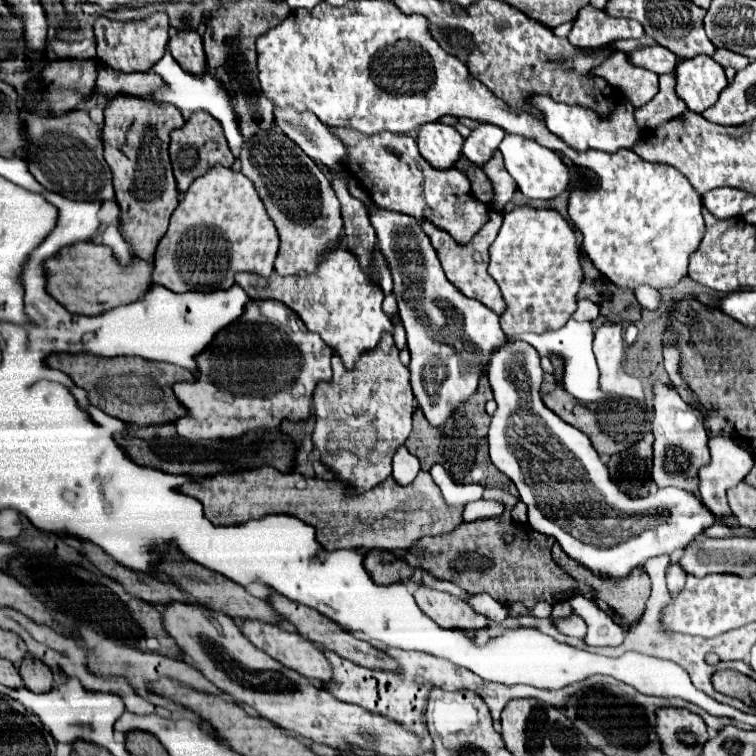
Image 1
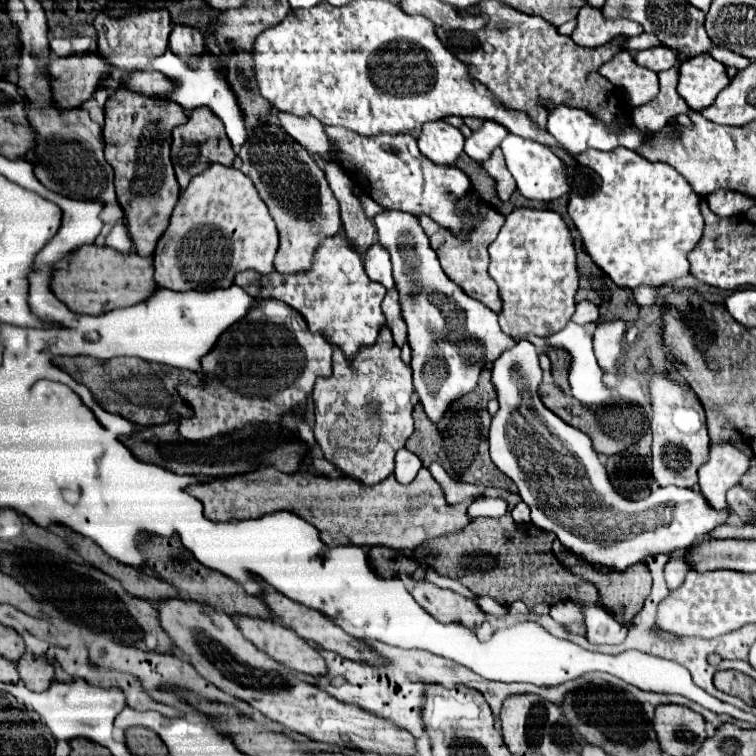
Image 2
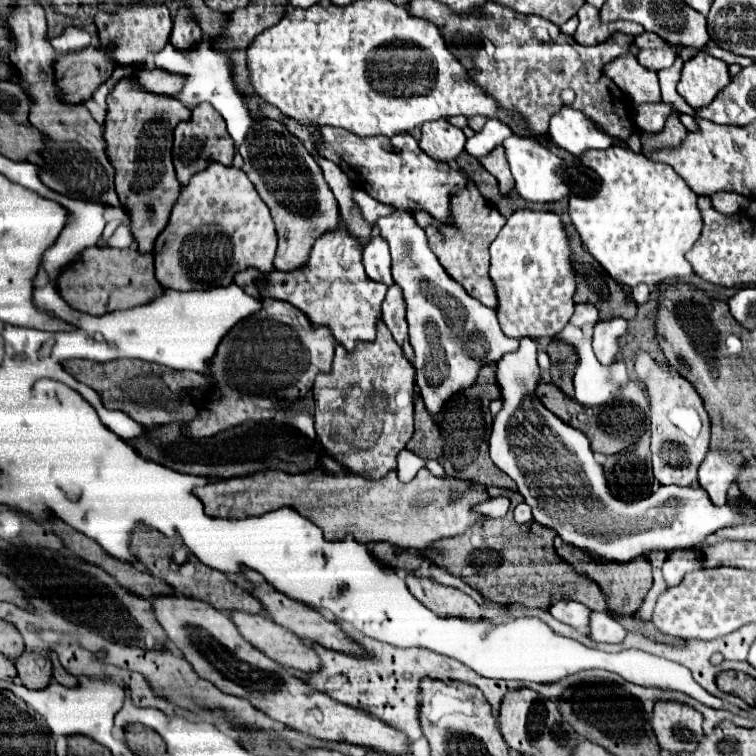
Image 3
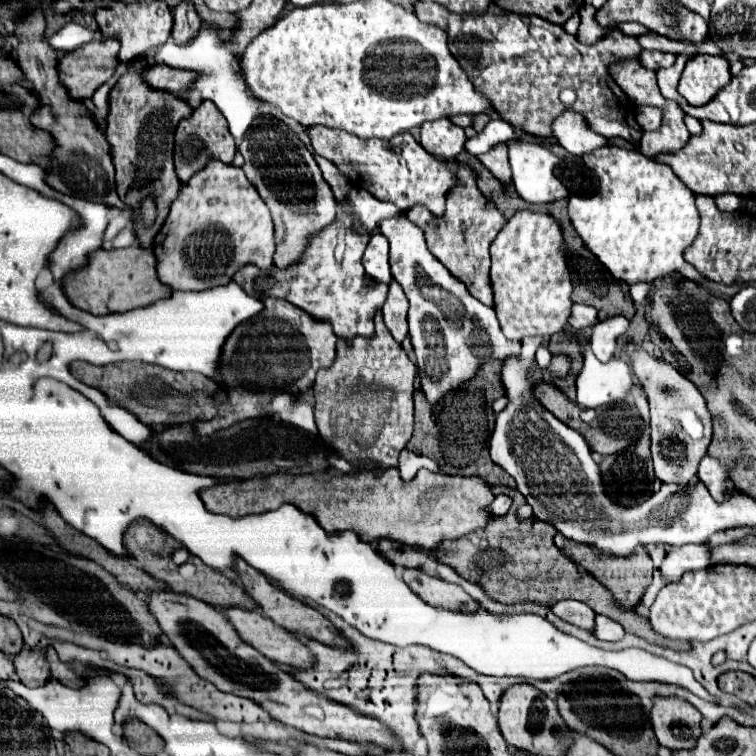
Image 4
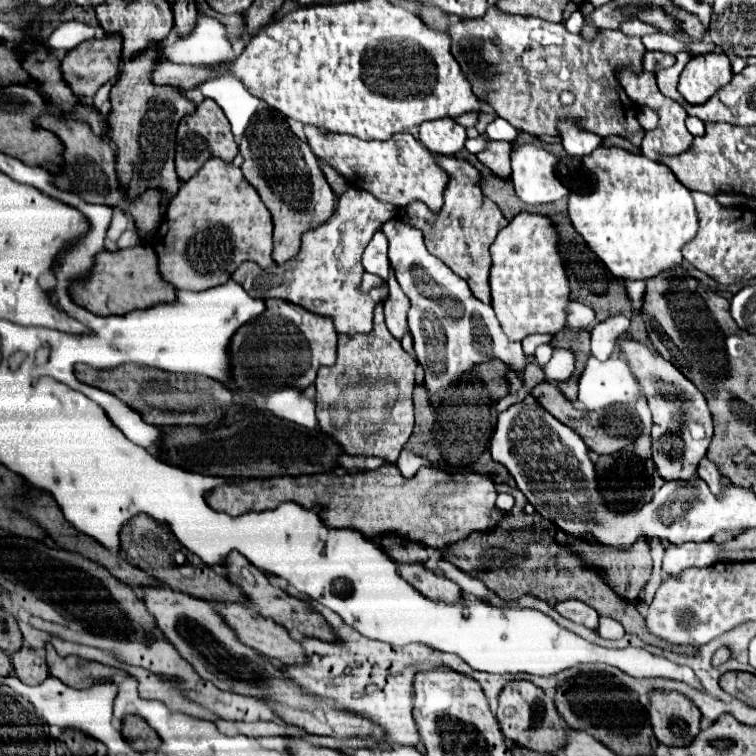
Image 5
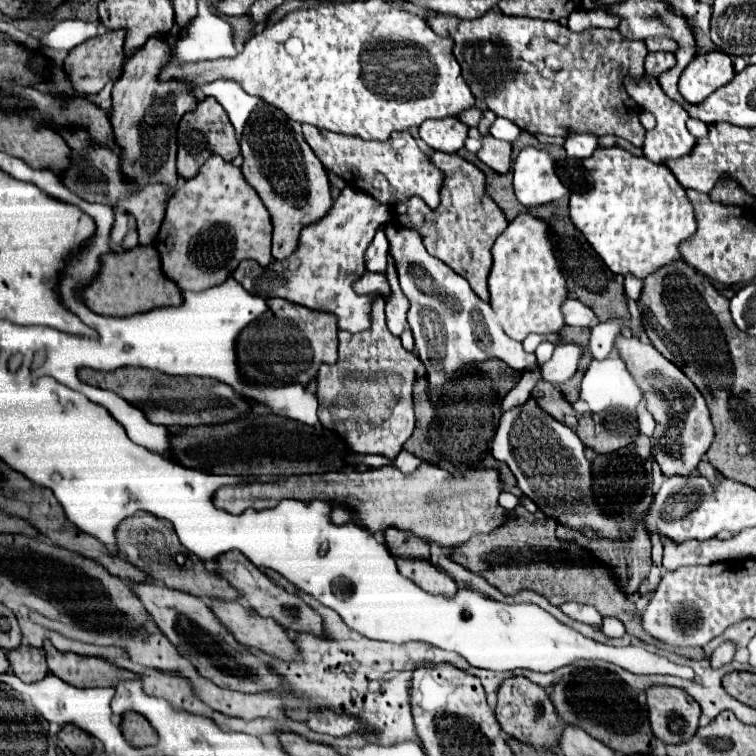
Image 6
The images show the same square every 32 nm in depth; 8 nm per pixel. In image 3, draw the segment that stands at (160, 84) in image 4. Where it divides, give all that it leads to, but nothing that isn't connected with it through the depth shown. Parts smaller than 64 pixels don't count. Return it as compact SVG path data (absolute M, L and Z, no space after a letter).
M160 68L140 70L136 72L136 78L144 90L156 94L176 96L176 92L180 92L180 88L184 86L184 80L180 80L180 76L172 76L172 72L164 72Z

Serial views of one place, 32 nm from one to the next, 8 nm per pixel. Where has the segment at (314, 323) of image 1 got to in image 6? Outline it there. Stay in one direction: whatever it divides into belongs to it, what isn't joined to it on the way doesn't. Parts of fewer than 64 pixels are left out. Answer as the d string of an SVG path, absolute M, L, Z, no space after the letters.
M344 188L334 198L328 216L302 228L298 248L292 256L272 262L268 268L262 268L252 260L242 260L232 276L254 296L278 296L312 310L332 312L338 316L338 328L348 332L366 330L370 326L370 302L374 296L358 296L352 288L352 282L364 274L364 254L376 230L390 222L390 218L392 212L388 204L376 202L366 192Z

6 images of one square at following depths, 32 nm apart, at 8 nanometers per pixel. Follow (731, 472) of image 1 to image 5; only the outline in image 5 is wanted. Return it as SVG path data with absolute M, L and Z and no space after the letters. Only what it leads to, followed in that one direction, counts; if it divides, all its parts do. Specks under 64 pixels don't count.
M704 458L704 460L700 462L700 466L698 466L698 476L708 482L712 494L718 494L718 492L720 492L720 488L722 488L722 478L724 478L724 476L722 476L722 472L716 468L714 462L710 462L708 458Z

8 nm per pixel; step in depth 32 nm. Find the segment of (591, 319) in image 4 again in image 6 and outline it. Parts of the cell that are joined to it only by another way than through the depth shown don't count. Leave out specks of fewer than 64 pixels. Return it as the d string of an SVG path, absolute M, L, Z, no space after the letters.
M570 298L562 304L562 314L568 326L592 326L596 322L596 316L588 306Z

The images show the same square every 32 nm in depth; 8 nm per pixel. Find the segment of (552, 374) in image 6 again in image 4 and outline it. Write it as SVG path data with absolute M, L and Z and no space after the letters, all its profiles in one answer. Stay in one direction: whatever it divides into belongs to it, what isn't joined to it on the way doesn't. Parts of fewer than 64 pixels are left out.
M554 354L554 356L552 356L552 362L550 362L550 366L548 366L550 378L552 378L552 380L556 380L556 378L566 378L566 376L568 376L568 366L570 366L570 362L568 362L568 356L566 356L566 354Z

